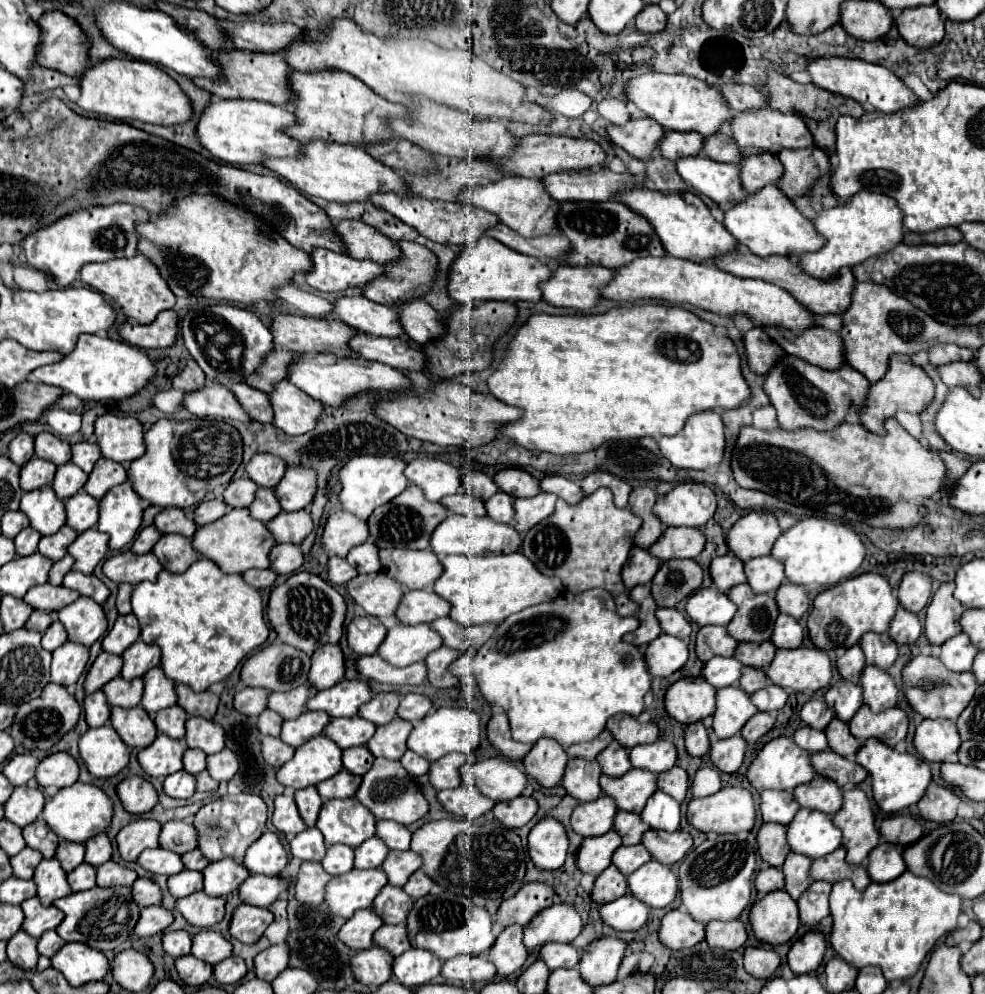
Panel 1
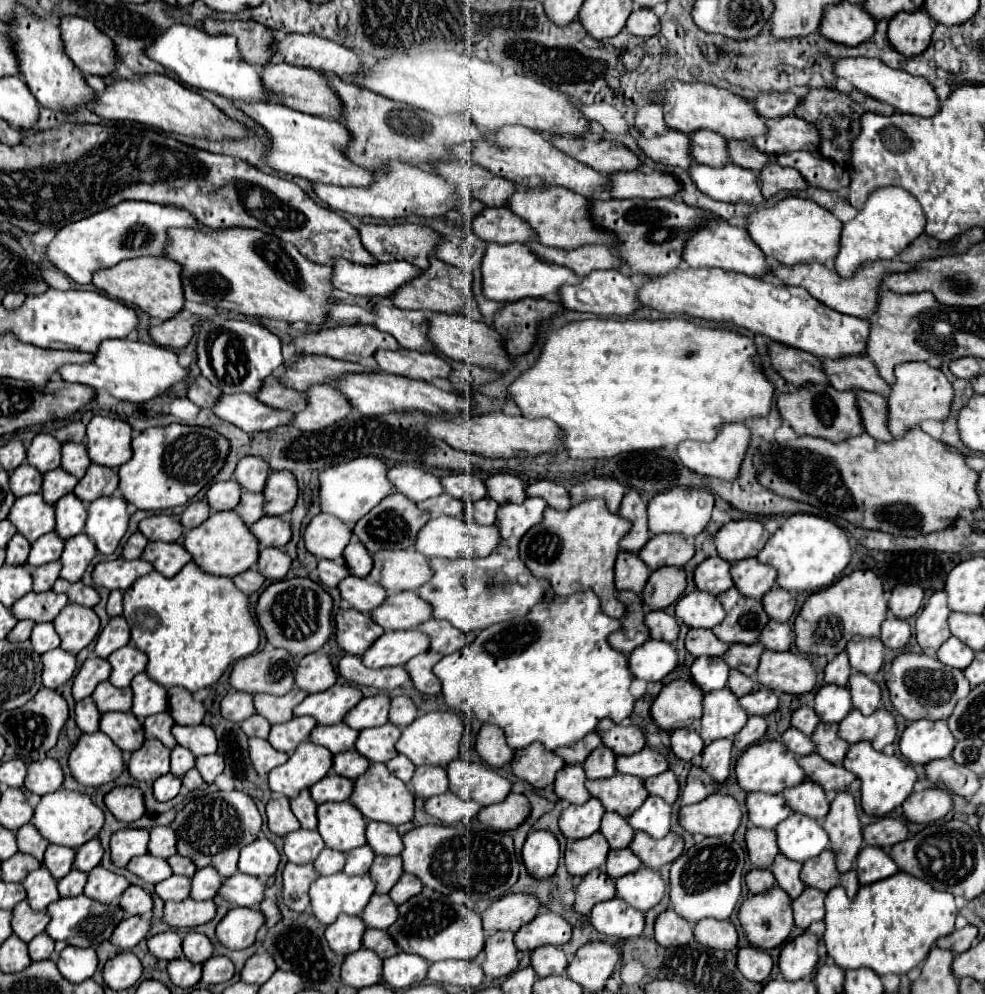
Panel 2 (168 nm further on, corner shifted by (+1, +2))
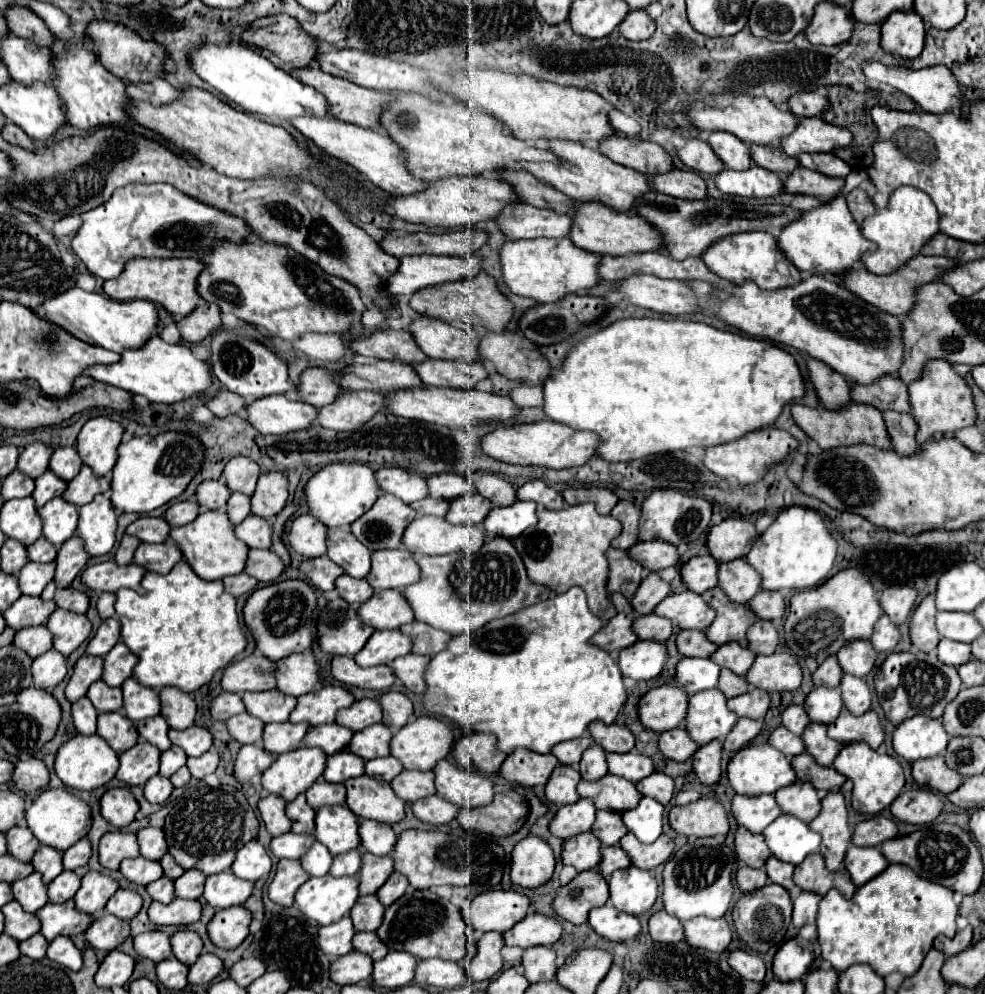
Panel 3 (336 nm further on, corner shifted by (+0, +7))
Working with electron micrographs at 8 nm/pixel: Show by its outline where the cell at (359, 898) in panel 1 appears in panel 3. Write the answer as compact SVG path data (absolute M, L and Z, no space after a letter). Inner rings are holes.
M320 876L306 880L298 888L294 904L298 904L298 910L304 916L316 920L320 926L326 926L338 922L342 916L348 916L356 898L358 888L354 876Z

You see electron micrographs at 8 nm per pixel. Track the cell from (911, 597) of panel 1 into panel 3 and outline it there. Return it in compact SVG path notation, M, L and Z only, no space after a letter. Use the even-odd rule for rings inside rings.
M906 586L888 588L878 598L884 614L888 614L888 618L894 624L902 624L902 622L908 620L910 612L914 608L914 600L916 600L916 590L914 588L906 588Z

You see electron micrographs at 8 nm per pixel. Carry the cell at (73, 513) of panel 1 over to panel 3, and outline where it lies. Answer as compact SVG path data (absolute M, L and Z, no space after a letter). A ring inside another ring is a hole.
M54 498L46 502L40 510L38 516L42 518L42 534L44 538L60 548L68 538L76 534L78 526L78 510L72 504L66 504L62 498Z

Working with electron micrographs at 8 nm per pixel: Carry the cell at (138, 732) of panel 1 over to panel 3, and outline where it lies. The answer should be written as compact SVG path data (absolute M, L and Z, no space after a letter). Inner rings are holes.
M100 714L98 716L98 732L100 738L108 742L108 746L116 752L122 754L128 748L132 748L138 742L136 736L136 726L124 716L124 714Z

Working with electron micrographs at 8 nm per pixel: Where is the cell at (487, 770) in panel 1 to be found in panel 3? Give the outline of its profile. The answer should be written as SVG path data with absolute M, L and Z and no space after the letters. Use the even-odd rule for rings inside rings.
M440 760L434 766L434 776L436 794L456 806L478 808L492 802L494 784L480 772L464 770L458 764Z

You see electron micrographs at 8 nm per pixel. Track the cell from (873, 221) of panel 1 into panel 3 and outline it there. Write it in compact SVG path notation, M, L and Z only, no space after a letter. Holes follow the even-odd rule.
M912 186L898 188L890 196L888 208L876 210L874 216L864 220L864 226L862 226L864 238L878 244L878 250L868 252L868 256L864 256L864 260L862 260L866 270L870 270L874 274L892 274L892 272L896 272L910 258L918 256L920 250L928 244L928 240L932 240L940 232L938 222L940 222L938 208L934 206L934 202L930 200L928 194L924 194L922 190L916 190Z

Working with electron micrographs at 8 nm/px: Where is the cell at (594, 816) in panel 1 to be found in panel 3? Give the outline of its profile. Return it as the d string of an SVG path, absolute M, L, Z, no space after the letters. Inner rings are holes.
M580 798L574 804L560 806L560 810L550 822L550 832L562 840L588 832L594 824L594 814L596 814L594 802L588 798Z

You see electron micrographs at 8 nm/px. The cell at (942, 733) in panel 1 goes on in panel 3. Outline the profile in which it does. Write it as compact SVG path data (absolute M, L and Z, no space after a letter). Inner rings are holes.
M914 716L904 720L892 736L892 746L898 756L908 762L916 762L922 758L932 758L944 754L950 736L944 732L940 718Z

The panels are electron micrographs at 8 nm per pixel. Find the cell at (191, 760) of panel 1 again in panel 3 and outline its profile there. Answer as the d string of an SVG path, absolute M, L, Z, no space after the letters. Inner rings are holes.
M172 746L170 750L166 750L162 756L160 756L160 774L170 778L180 766L186 764L186 754L182 748L176 748Z

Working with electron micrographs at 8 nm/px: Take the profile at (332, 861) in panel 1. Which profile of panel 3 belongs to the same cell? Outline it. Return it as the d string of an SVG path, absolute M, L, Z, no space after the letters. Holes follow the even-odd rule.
M314 842L310 850L300 858L300 864L310 876L326 876L332 864L332 854L320 842Z

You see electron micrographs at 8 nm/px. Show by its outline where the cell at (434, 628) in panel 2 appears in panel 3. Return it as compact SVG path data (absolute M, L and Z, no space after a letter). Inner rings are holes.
M410 622L406 626L400 626L400 632L412 638L412 652L424 654L424 656L436 656L440 650L444 650L444 644L452 638L446 632L440 632L428 624Z

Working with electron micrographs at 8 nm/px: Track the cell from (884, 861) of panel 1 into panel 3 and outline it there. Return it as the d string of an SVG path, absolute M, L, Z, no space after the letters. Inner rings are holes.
M850 846L844 858L844 868L848 870L852 882L856 886L866 884L874 876L878 876L888 866L888 860L880 856L878 848L858 848Z

